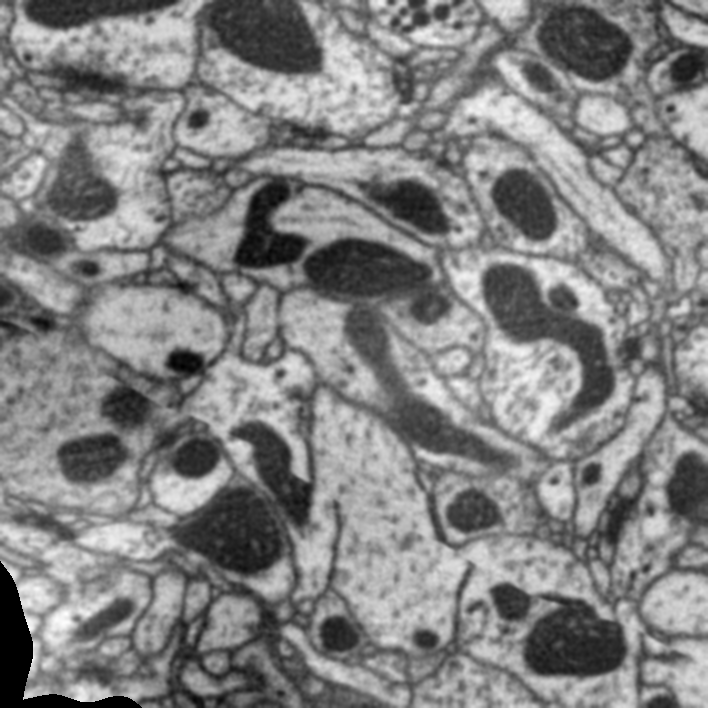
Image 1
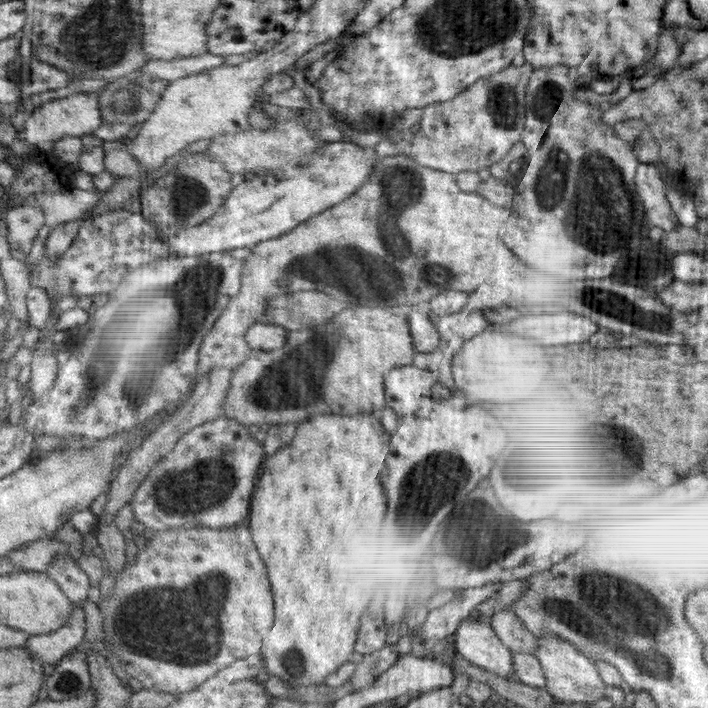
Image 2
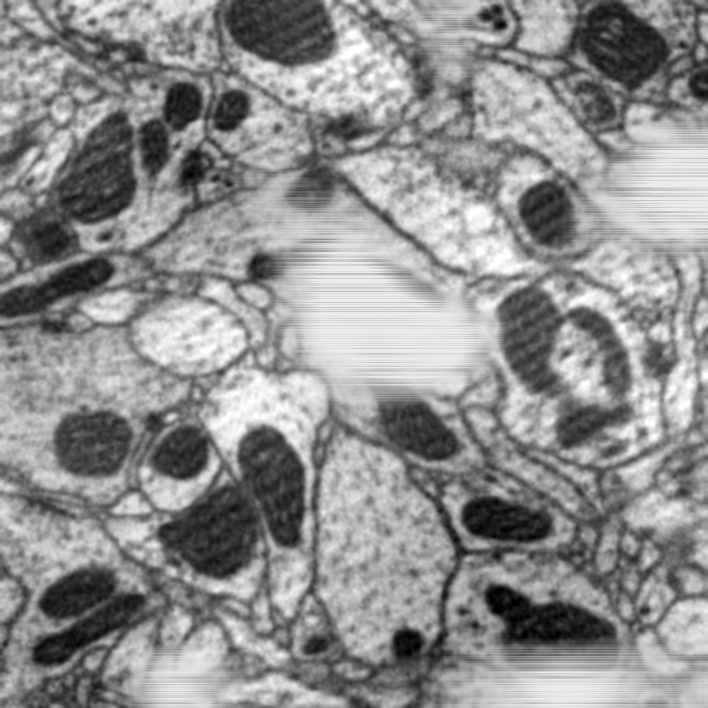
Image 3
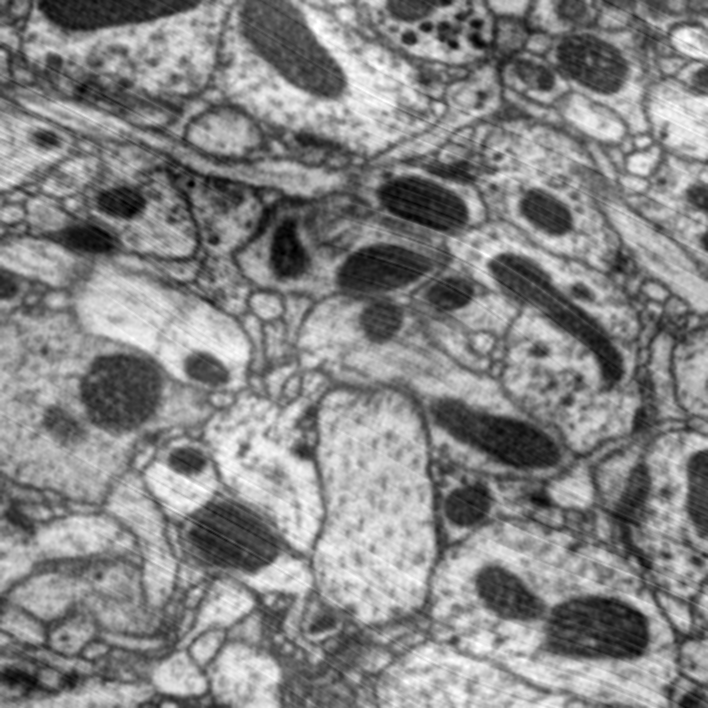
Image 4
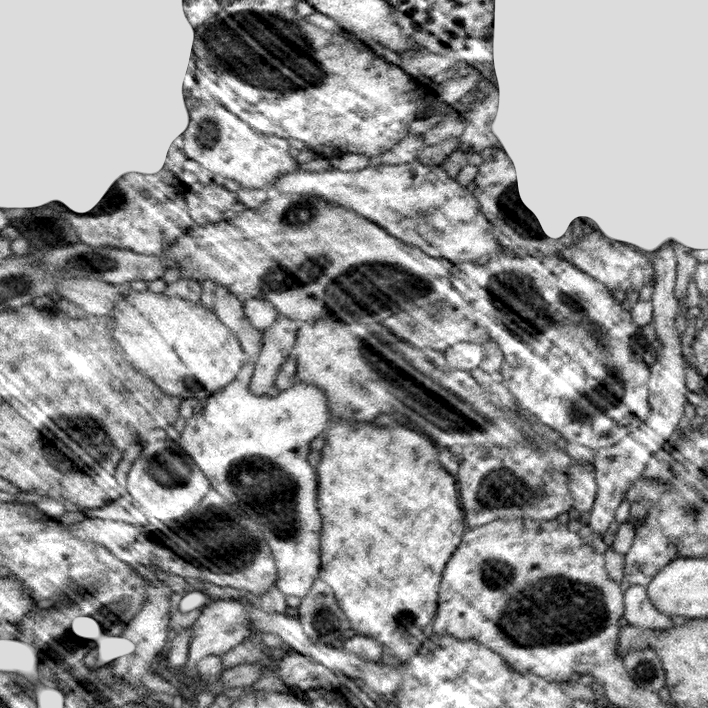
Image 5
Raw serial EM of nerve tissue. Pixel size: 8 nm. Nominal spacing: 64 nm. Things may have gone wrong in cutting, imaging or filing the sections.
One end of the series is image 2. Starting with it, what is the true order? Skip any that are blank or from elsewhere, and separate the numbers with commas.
2, 3, 5, 1, 4

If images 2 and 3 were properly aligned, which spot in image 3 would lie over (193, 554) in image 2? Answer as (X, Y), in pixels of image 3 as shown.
(522, 576)

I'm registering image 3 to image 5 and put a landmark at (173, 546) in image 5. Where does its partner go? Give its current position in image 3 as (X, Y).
(177, 544)

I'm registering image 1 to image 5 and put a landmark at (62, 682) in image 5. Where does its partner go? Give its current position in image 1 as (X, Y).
(78, 672)

